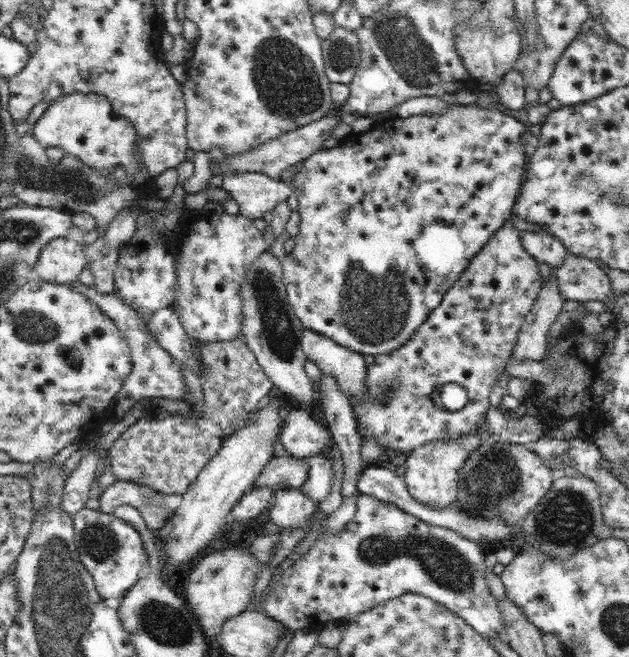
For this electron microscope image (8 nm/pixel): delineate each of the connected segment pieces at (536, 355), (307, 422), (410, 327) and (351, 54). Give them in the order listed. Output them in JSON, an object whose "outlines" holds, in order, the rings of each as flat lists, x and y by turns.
{"outlines":[[[556,268,550,270,552,278,543,281,539,298,535,300,532,310,526,314,520,327,513,348,514,360,540,361,544,356,550,325,557,319,563,307,563,299,555,275]],[[288,407,283,413,279,439,290,456,303,460,327,450,332,443,332,434,310,412]],[[454,104,447,112,402,119,395,115,374,126,367,132,350,134,338,145,320,149,303,162,290,183,297,196,300,215,299,233,295,236,295,246,282,259,283,281,287,297,303,328,329,336,342,346,354,352,373,356,391,354,411,338,416,329,425,322,428,315,442,302,447,290,463,275,472,258,491,239,491,236,506,224,522,188,522,176,526,169,526,139,524,133,532,130,532,123,508,109,504,113,502,105,478,107,478,105]],[[338,26,332,34,322,40,325,73,332,83,349,84,354,78,356,68,360,64,359,36,356,31,345,30]]]}

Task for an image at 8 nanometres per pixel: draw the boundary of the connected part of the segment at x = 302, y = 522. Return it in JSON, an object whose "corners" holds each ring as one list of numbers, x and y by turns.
{"corners":[[300,489,274,491,270,505,270,518,282,529,304,529,315,514,317,506]]}

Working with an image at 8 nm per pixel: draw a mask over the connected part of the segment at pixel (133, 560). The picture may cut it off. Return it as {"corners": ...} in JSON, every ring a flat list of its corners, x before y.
{"corners":[[94,503,73,517,77,552,87,571,93,576,96,590,102,599,122,598,139,579,148,562,140,534,128,522,113,514,101,512]]}

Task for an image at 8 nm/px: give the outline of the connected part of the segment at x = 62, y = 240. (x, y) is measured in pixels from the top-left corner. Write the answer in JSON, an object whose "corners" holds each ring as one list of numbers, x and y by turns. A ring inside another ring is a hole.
{"corners":[[68,236,54,238,40,253,35,270,40,279,56,284,73,283,87,268,89,258,83,248]]}

